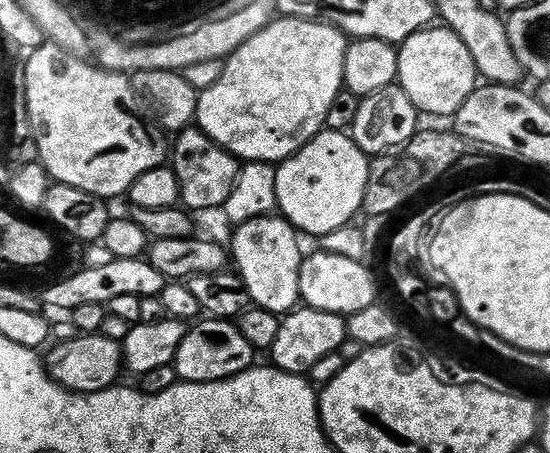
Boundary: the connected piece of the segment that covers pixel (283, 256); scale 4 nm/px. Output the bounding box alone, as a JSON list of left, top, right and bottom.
[229,214,303,316]

